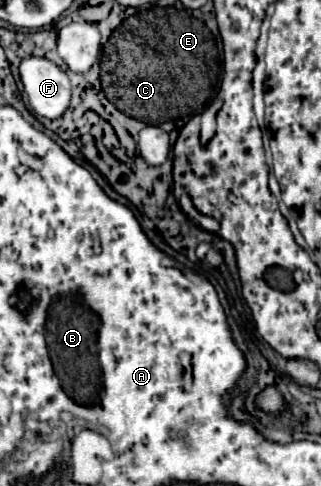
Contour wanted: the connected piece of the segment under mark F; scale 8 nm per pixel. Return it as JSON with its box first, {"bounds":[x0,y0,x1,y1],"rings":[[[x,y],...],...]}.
{"bounds":[19,57,71,119],"rings":[[[27,57],[19,65],[23,89],[37,115],[57,119],[65,113],[71,99],[67,73],[45,57]]]}

